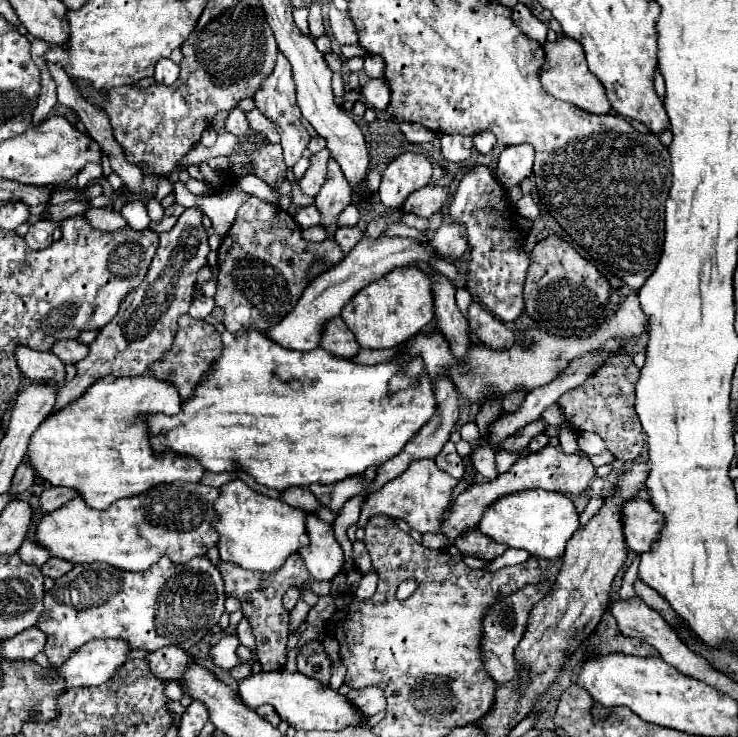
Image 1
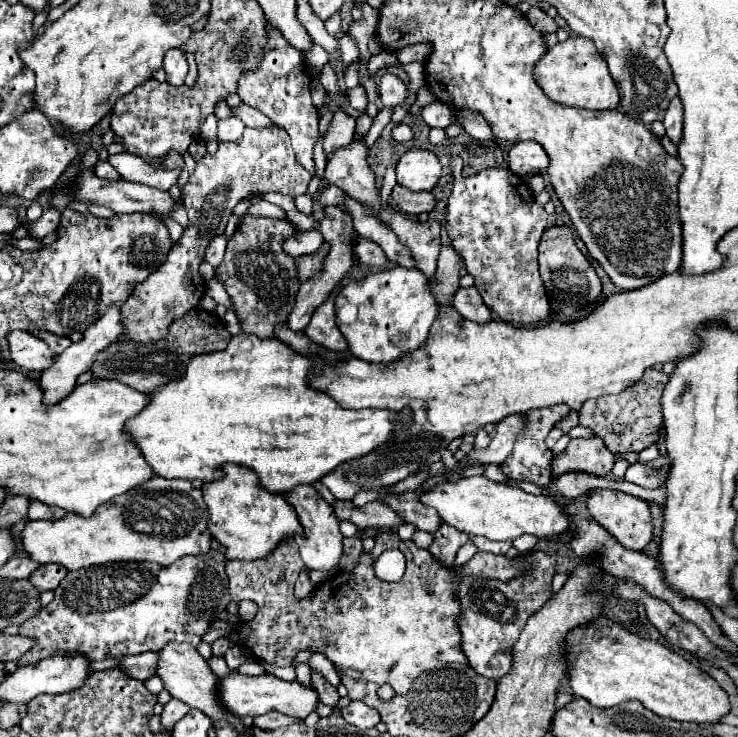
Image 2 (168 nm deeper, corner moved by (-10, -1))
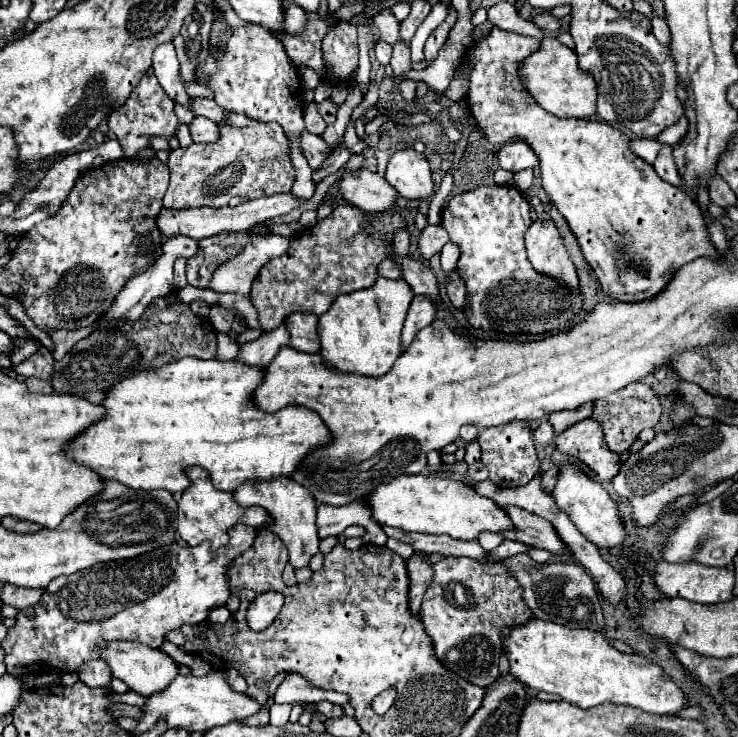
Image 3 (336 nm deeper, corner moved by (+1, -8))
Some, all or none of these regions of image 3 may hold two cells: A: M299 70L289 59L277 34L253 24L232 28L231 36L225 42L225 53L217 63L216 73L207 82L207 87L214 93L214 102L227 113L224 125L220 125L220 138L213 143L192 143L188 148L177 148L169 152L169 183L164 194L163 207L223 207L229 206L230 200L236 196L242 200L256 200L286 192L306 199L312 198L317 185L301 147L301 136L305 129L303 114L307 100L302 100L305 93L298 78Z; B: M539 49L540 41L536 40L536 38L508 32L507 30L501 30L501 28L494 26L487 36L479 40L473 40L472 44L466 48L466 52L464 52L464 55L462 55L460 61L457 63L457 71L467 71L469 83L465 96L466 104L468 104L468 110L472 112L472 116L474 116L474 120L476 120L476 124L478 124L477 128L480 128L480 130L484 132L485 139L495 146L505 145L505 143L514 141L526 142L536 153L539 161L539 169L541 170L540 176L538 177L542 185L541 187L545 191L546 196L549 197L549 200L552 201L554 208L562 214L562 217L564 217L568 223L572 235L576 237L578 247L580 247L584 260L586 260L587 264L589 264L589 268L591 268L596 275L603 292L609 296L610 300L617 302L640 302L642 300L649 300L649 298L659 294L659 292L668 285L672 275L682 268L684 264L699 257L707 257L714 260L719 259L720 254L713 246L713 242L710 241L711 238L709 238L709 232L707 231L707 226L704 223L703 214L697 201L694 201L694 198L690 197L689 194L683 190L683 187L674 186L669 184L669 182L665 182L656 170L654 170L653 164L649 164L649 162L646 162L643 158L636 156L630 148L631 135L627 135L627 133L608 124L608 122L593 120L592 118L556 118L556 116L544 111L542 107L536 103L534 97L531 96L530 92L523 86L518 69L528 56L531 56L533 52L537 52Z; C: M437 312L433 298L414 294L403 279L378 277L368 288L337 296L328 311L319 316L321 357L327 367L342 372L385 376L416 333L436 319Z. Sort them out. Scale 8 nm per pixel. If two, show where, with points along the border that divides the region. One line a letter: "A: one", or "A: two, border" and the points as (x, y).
A: two, border (227, 113), (238, 112), (261, 122), (276, 122), (282, 128), (294, 173), (291, 191)
B: one
C: two, border (415, 294), (407, 307), (401, 329), (400, 341), (403, 349)

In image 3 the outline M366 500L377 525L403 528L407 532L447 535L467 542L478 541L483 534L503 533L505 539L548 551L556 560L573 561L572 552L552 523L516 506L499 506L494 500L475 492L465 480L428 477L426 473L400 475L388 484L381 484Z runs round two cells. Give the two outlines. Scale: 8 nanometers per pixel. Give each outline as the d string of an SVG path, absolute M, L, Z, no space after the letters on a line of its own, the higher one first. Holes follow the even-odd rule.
M426 473L400 475L388 484L381 484L366 500L370 503L375 524L403 528L407 532L447 535L471 542L478 541L483 534L513 531L512 520L504 507L475 492L465 480L428 477Z
M505 506L504 510L513 525L513 531L503 533L505 539L548 551L556 560L573 561L572 552L548 520L516 506Z

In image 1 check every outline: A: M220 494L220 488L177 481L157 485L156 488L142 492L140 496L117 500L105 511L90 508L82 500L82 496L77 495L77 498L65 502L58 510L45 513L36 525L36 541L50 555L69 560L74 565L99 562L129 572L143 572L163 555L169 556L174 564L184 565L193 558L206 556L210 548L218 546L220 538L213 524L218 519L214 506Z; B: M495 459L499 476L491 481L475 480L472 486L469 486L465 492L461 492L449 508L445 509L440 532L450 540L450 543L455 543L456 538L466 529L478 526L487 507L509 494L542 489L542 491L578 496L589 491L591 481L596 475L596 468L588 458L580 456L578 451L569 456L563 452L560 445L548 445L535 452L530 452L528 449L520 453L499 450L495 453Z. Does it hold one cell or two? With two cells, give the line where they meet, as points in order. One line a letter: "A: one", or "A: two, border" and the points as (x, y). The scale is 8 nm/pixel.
A: one
B: two, border (530, 452), (521, 455), (505, 471), (499, 473)

